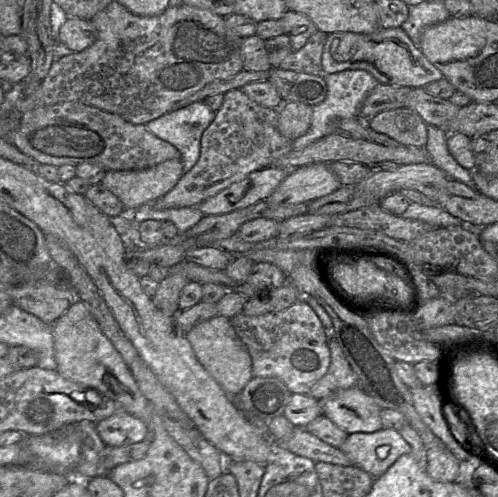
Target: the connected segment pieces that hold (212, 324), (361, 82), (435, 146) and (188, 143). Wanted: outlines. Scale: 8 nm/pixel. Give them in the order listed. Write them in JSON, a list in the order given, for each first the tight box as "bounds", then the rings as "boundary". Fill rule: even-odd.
[{"bounds":[185,315,252,397],"boundary":[[[216,315],[194,326],[185,334],[191,348],[207,372],[230,397],[237,397],[252,378],[251,358],[230,319]]]},{"bounds":[293,70,380,151],"boundary":[[[344,70],[324,75],[327,85],[327,95],[324,101],[312,107],[312,119],[308,131],[293,141],[293,151],[306,148],[331,133],[331,122],[334,119],[350,119],[358,115],[365,97],[380,84],[365,70]]]},{"bounds":[425,125,475,188],"boundary":[[[427,125],[425,151],[430,161],[440,168],[449,179],[457,180],[475,188],[473,174],[463,168],[450,154],[447,146],[449,134],[442,127]]]},{"bounds":[145,101,216,173],"boundary":[[[197,101],[169,111],[145,126],[155,136],[179,150],[183,172],[187,173],[199,159],[201,136],[215,115],[216,112],[203,101]]]}]

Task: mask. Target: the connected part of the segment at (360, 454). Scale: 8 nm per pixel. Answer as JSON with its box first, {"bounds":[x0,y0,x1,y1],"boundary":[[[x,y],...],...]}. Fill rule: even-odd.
{"bounds":[339,429,411,478],"boundary":[[[381,429],[372,433],[348,434],[339,449],[356,466],[373,478],[385,474],[402,455],[411,452],[411,446],[399,431]]]}

